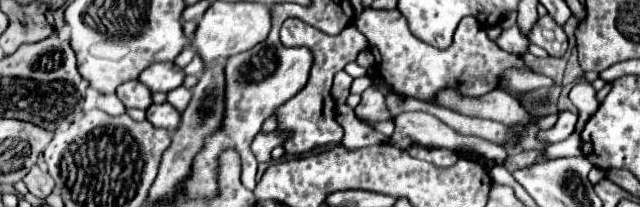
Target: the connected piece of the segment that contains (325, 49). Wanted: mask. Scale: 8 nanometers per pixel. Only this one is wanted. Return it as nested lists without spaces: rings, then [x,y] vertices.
[[[286,21],[280,31],[280,41],[284,45],[292,47],[308,47],[314,53],[314,65],[310,71],[310,79],[302,91],[298,91],[292,99],[288,99],[284,105],[278,107],[274,113],[278,119],[278,131],[290,131],[292,137],[282,143],[284,151],[288,155],[300,155],[306,151],[312,151],[316,147],[324,145],[338,145],[342,139],[342,127],[334,121],[334,113],[326,113],[324,109],[332,109],[332,97],[330,97],[330,87],[332,87],[332,77],[342,71],[350,61],[356,59],[360,51],[368,47],[368,39],[356,29],[356,25],[350,25],[346,31],[342,31],[336,37],[330,37],[302,21]]]

